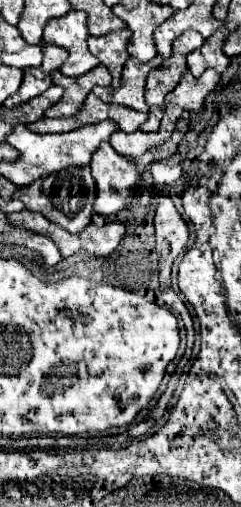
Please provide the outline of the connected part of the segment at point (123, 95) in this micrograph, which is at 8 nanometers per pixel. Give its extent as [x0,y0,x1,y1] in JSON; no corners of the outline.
[92,55,164,113]

